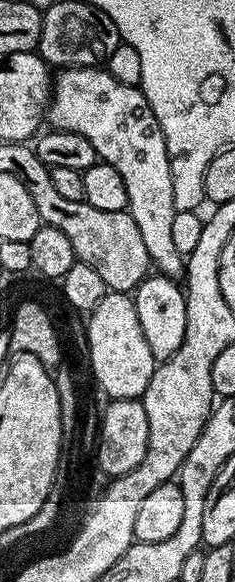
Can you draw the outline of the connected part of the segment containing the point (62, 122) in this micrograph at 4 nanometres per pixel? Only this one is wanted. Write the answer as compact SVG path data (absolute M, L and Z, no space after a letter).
M101 66L97 67L67 67L59 70L52 79L52 90L50 92L50 102L48 104L48 123L55 131L67 131L68 133L80 133L80 137L85 137L92 145L92 149L96 149L99 160L108 165L112 165L112 169L116 169L116 173L120 173L120 181L124 181L124 189L128 193L128 201L126 206L129 210L132 221L136 221L136 229L140 229L140 237L144 241L144 246L148 249L148 257L151 264L161 274L171 277L178 277L184 271L184 257L176 249L176 245L172 241L172 217L178 210L174 204L172 197L172 169L170 168L170 158L168 157L168 149L164 145L164 133L160 129L160 125L156 121L156 117L152 113L152 109L148 105L148 101L144 97L141 87L133 87L132 85L123 85L121 81L116 81L116 77L112 77L112 73L108 73Z

